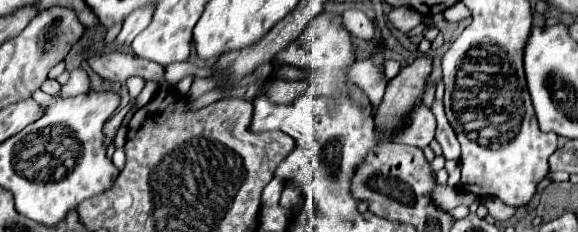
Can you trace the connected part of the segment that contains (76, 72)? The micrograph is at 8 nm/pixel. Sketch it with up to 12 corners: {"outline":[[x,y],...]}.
{"outline":[[82,67],[70,71],[60,97],[90,91],[90,77]]}

